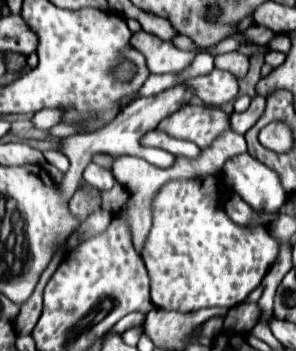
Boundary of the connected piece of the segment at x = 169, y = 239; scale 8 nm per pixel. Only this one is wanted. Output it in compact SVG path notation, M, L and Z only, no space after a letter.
M208 174L164 184L152 200L152 228L142 248L150 274L152 304L182 314L200 308L234 308L262 282L278 256L278 242L268 230L242 228L230 220L222 206L226 184L222 176Z

